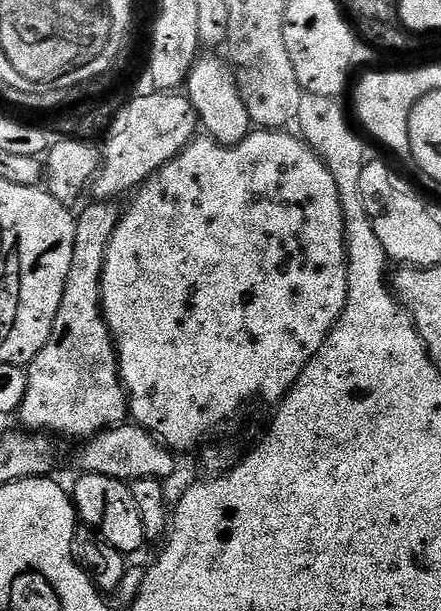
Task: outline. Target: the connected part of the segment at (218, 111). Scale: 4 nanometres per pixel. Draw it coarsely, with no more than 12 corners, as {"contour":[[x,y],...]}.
{"contour":[[198,57],[187,79],[204,133],[221,146],[251,133],[237,75]]}

